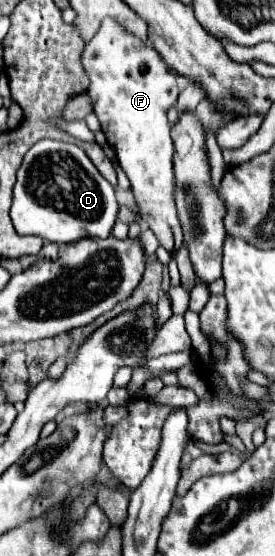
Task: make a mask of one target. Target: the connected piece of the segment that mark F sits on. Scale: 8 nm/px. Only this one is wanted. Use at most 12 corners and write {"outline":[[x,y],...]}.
{"outline":[[114,19],[88,95],[142,221],[172,255],[174,73]]}

